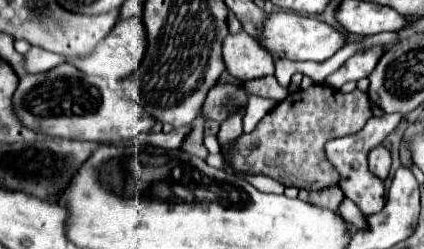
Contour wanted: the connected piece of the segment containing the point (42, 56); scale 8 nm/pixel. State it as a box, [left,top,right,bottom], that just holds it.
[25,48,65,74]

